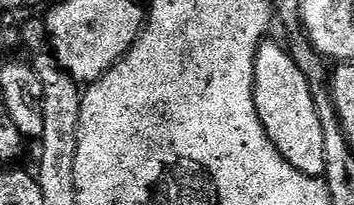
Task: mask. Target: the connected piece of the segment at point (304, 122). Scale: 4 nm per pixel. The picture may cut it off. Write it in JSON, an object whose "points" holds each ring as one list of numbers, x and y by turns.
{"points":[[272,47,266,48,257,63,257,102,263,121,269,132,269,138,279,151,279,155,303,179,312,185,324,186,327,175,326,140,323,139,323,128,318,103,314,100,311,86,302,71,292,61,291,57]]}

